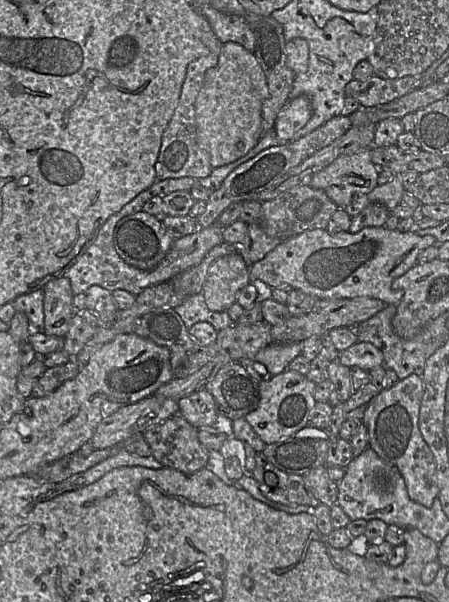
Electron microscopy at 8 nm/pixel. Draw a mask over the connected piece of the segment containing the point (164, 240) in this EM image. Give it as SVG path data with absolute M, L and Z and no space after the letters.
M142 210L123 217L117 223L113 236L117 254L127 264L141 270L155 268L174 240L161 220Z

